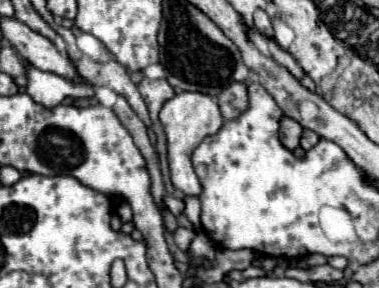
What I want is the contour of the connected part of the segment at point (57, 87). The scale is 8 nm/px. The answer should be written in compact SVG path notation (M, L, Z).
M27 63L27 93L41 105L45 105L47 109L53 109L57 105L63 103L65 97L93 97L95 95L95 87L91 83L73 83L69 79L57 77L55 73L47 73L41 71L33 65Z

